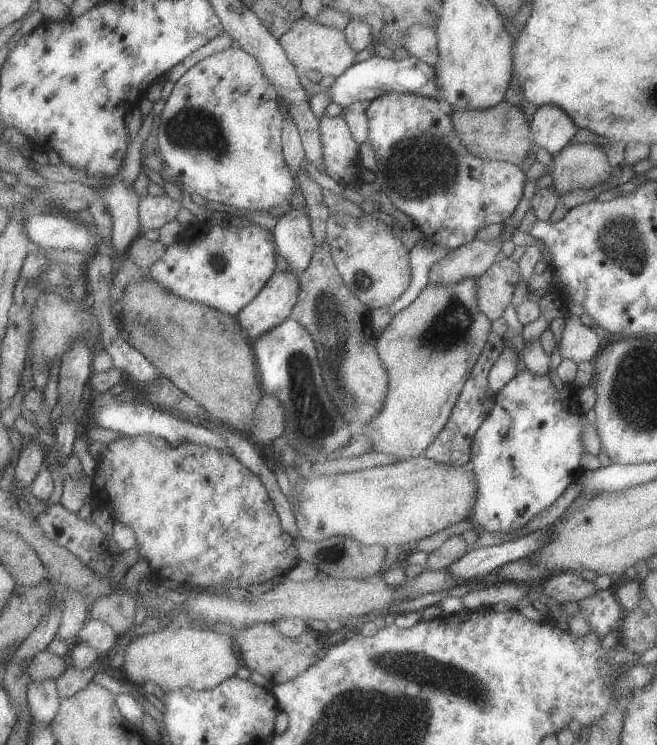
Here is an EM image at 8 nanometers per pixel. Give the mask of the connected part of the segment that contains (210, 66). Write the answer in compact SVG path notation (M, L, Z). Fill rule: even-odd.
M240 45L231 47L230 49L212 54L198 62L182 76L173 87L170 96L167 99L165 108L161 113L161 117L156 125L157 138L161 159L167 164L169 171L179 179L190 192L199 193L209 202L213 201L231 211L259 211L269 210L273 206L279 204L288 204L291 194L295 192L297 179L291 172L284 155L284 103L280 93L277 92L272 80L265 74L264 68L261 66L260 60L248 53Z

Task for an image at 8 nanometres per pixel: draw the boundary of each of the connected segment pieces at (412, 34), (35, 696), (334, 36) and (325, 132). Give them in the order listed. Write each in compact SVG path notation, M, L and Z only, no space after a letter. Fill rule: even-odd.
M413 25L407 33L403 34L406 40L403 46L409 54L417 56L423 62L436 67L441 60L439 39L436 26Z
M53 679L33 681L28 688L28 699L32 708L32 720L40 727L53 724L59 714L62 698L57 690L57 682Z
M307 16L295 20L289 32L286 32L280 41L293 64L300 70L315 70L322 76L340 77L354 65L353 62L357 58L356 52L349 44L348 36L342 29L321 24Z
M322 116L320 121L320 133L322 136L324 170L331 178L344 188L357 188L365 182L362 176L362 162L360 142L357 142L349 123L343 116Z

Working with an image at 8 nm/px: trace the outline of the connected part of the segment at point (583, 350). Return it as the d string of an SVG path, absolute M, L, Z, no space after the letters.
M567 315L559 343L559 352L562 357L577 364L585 360L592 362L602 346L602 340L587 323L581 322L576 315Z

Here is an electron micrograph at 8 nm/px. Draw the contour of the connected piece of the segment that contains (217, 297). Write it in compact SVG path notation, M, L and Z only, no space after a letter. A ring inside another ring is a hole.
M199 222L196 227L178 236L176 242L168 247L167 252L150 266L147 276L155 279L162 284L163 288L178 297L237 317L260 294L268 280L276 273L277 254L275 254L275 249L277 251L273 231L266 229L260 223L242 228L235 226L221 228L218 225L209 227L205 223Z

